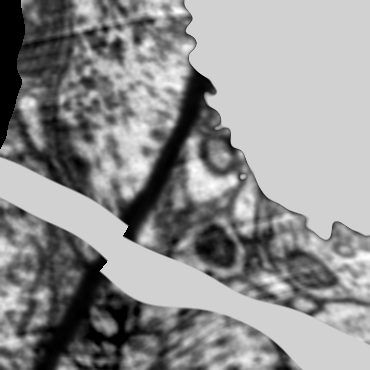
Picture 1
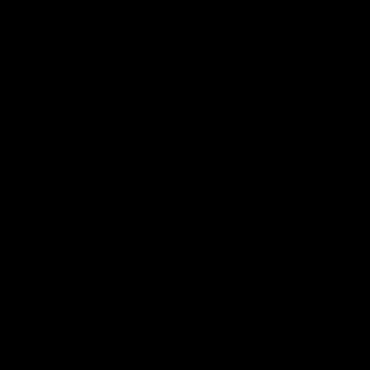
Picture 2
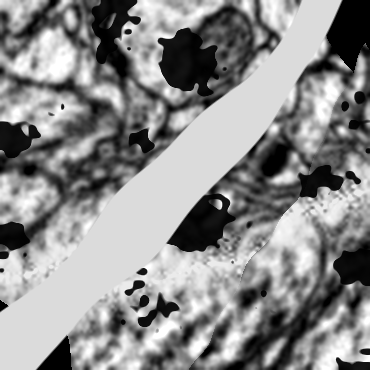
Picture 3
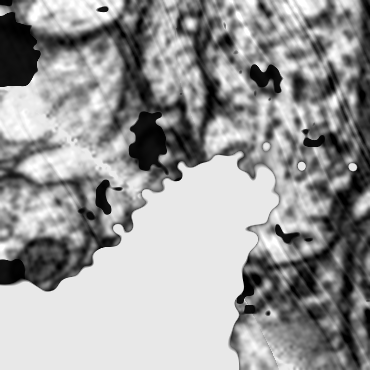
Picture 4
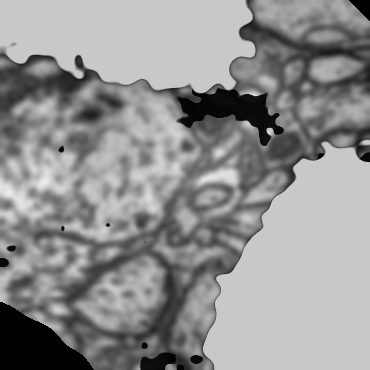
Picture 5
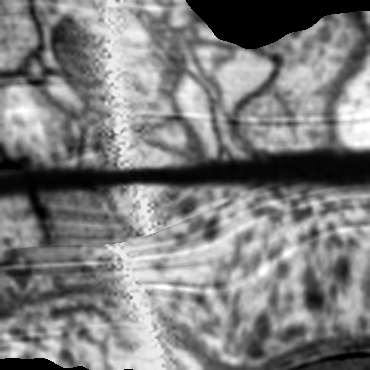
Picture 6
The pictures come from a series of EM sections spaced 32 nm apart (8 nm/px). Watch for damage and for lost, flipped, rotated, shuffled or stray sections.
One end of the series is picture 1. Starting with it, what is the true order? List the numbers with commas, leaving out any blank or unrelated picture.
1, 4, 6, 5, 3

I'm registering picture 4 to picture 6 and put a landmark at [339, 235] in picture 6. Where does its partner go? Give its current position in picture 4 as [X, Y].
[298, 50]

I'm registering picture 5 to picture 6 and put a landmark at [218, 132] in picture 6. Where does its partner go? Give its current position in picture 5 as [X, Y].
[229, 252]

